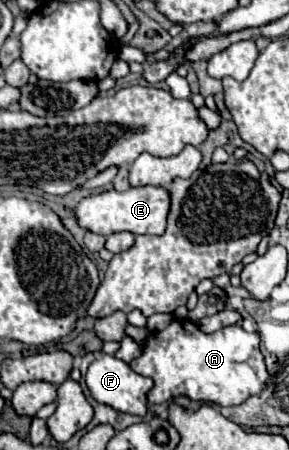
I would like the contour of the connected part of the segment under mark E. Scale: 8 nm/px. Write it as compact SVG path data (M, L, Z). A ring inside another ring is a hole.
M140 186L128 188L126 192L104 192L96 196L84 198L76 208L76 220L82 228L92 230L94 234L110 236L116 232L132 232L132 234L164 234L166 230L166 214L170 210L170 190L160 186Z

